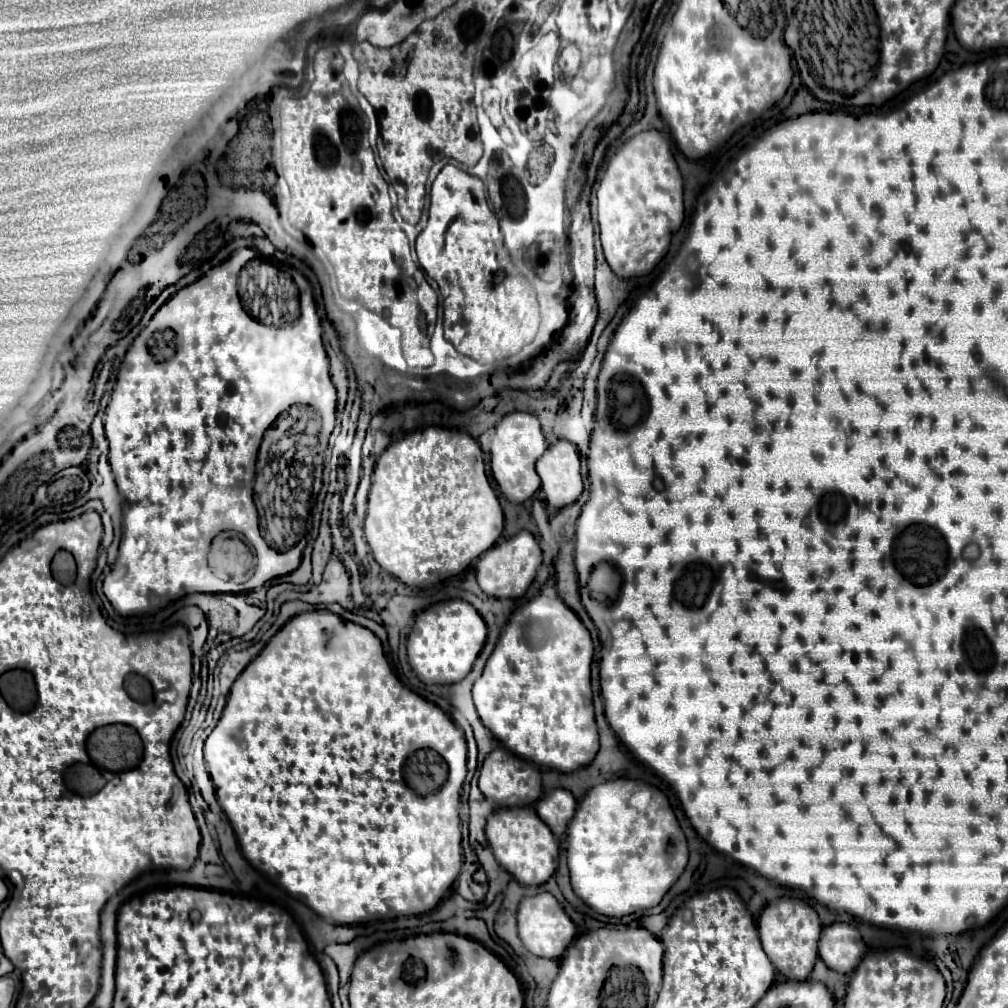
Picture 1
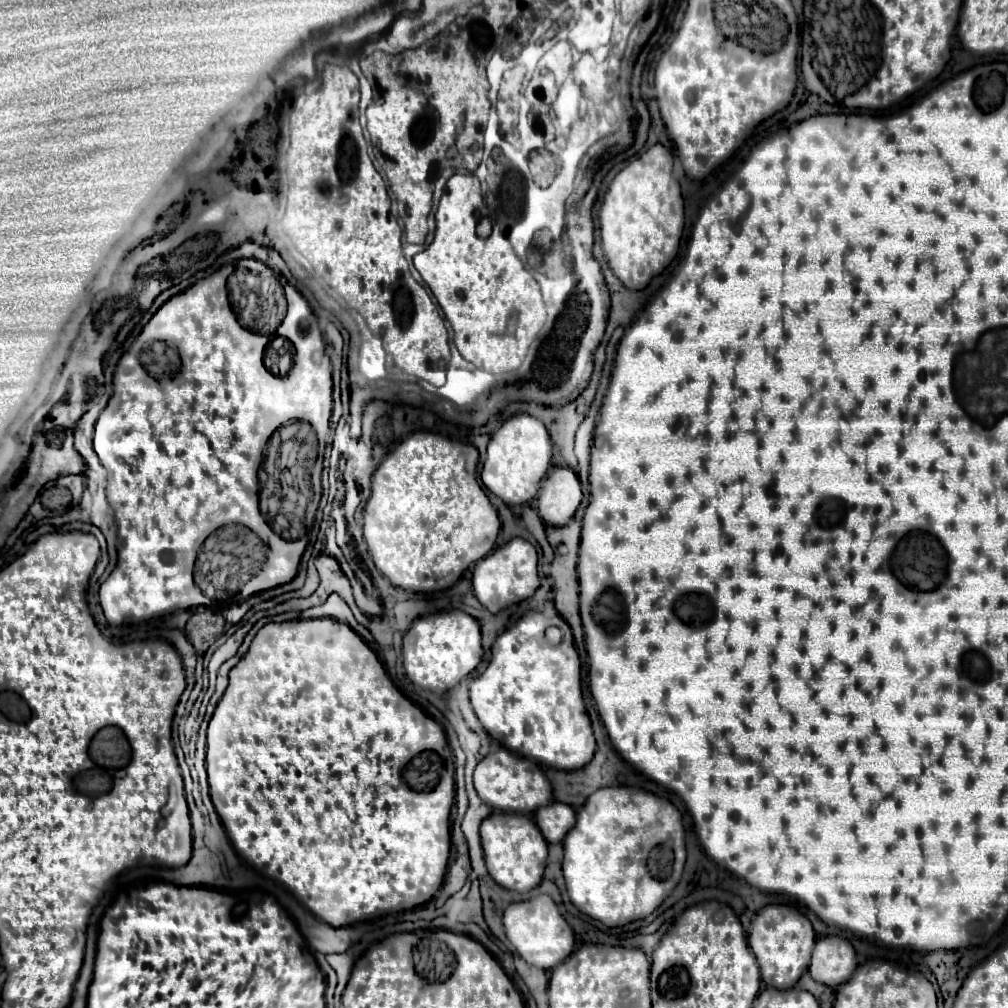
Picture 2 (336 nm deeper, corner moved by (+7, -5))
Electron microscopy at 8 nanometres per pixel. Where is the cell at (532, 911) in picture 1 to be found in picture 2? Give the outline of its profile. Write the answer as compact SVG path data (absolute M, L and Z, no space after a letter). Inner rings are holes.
M546 894L530 898L526 902L514 902L504 910L504 928L508 940L514 944L516 952L532 966L550 970L560 964L575 949L575 937L570 924L560 914L554 900Z

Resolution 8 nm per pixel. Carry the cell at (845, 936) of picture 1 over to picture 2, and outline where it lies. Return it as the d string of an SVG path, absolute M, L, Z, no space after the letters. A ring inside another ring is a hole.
M826 936L816 940L812 964L808 968L810 976L816 982L836 988L838 984L844 984L854 970L856 970L856 952L848 940L838 936Z

